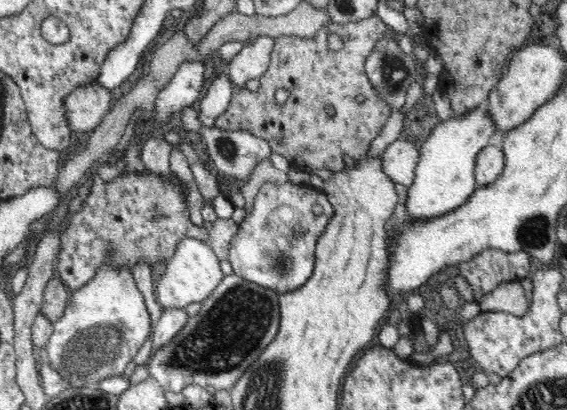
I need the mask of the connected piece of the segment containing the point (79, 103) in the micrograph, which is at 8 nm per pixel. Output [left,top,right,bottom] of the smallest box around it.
[65,82,113,136]

